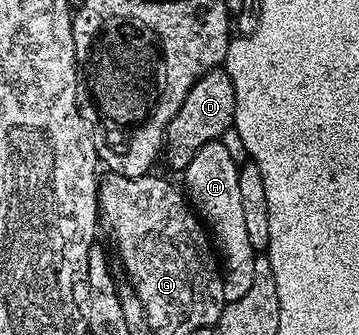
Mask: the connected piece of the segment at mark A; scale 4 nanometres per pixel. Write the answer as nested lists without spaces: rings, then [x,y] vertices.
[[[220,140],[202,146],[202,150],[198,150],[198,154],[194,154],[194,158],[190,158],[188,165],[182,169],[182,188],[186,193],[186,199],[196,215],[210,229],[211,239],[219,252],[218,260],[222,265],[224,277],[222,294],[225,301],[237,300],[242,298],[242,294],[249,292],[254,282],[254,262],[258,255],[258,249],[250,246],[250,238],[246,231],[238,191],[239,173],[238,160],[232,157],[231,150]]]

